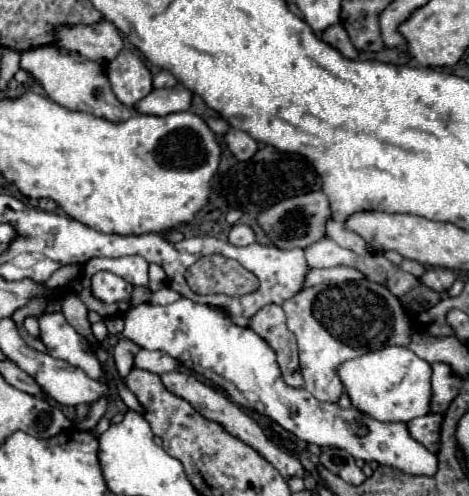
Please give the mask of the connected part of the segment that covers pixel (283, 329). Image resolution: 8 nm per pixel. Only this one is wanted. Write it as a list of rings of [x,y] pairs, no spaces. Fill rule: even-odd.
[[[266,305],[254,317],[250,317],[250,329],[258,333],[278,357],[278,365],[282,369],[282,377],[288,385],[302,387],[302,375],[298,365],[298,349],[292,331],[286,327],[286,313],[280,305]]]

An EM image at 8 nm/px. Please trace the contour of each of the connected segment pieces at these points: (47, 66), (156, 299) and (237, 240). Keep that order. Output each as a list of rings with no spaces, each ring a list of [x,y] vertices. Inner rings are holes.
[[[42,45],[36,49],[24,51],[20,65],[24,71],[32,73],[40,81],[40,85],[44,87],[44,91],[52,101],[56,101],[58,105],[70,111],[84,111],[94,117],[108,119],[112,123],[126,121],[132,115],[132,109],[124,107],[118,99],[114,99],[114,93],[112,93],[110,81],[104,75],[104,69],[94,61],[88,61],[80,55],[62,53],[54,45]]]
[[[162,287],[160,291],[152,293],[150,303],[152,303],[152,305],[168,305],[168,303],[178,301],[180,297],[182,297],[182,295],[178,295],[178,291],[170,291],[170,287]]]
[[[234,225],[232,231],[228,233],[228,241],[236,247],[246,247],[246,245],[252,245],[256,241],[254,237],[254,231],[246,225]]]

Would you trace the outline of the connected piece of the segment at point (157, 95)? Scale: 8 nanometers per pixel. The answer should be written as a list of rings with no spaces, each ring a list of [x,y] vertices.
[[[174,85],[172,89],[154,89],[146,99],[138,101],[134,109],[144,115],[170,115],[176,111],[188,111],[192,101],[192,93],[182,85]]]

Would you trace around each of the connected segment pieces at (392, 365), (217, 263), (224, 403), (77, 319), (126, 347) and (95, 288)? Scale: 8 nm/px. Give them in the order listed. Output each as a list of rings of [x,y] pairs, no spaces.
[[[386,347],[340,365],[340,379],[352,405],[378,421],[412,421],[430,413],[432,367],[408,347]]]
[[[206,255],[198,259],[186,271],[186,281],[198,295],[244,295],[258,289],[258,279],[254,273],[246,271],[238,261],[222,255]]]
[[[184,371],[164,373],[164,375],[160,375],[160,379],[162,379],[164,387],[166,387],[172,395],[178,395],[178,397],[186,399],[202,417],[206,417],[206,419],[222,425],[230,435],[234,435],[234,437],[238,437],[240,441],[244,441],[246,445],[254,447],[272,467],[276,467],[276,469],[280,471],[280,475],[282,475],[284,479],[290,479],[290,477],[294,477],[294,475],[296,475],[296,477],[304,477],[304,467],[302,467],[302,463],[298,461],[298,457],[294,457],[294,455],[286,453],[282,447],[278,447],[278,445],[260,429],[260,425],[256,425],[256,421],[250,419],[250,417],[248,417],[236,403],[232,403],[226,395],[218,393],[216,389],[204,385],[204,383],[198,381],[194,375],[184,373]]]
[[[68,293],[66,297],[62,297],[60,303],[62,303],[62,313],[64,313],[64,317],[68,319],[68,323],[70,323],[80,335],[84,335],[84,337],[92,343],[92,347],[96,349],[96,347],[98,347],[98,341],[96,341],[94,335],[92,335],[90,321],[88,321],[88,309],[86,309],[86,305],[82,303],[82,299],[78,299],[76,293]]]
[[[122,339],[114,347],[114,361],[116,361],[120,377],[126,377],[132,371],[132,367],[134,367],[134,355],[138,351],[140,351],[140,347],[136,343],[132,343],[130,339]]]
[[[98,271],[92,275],[90,281],[90,291],[96,299],[102,303],[118,303],[126,301],[130,305],[130,295],[132,295],[132,285],[124,281],[122,277],[110,273],[110,271]]]

